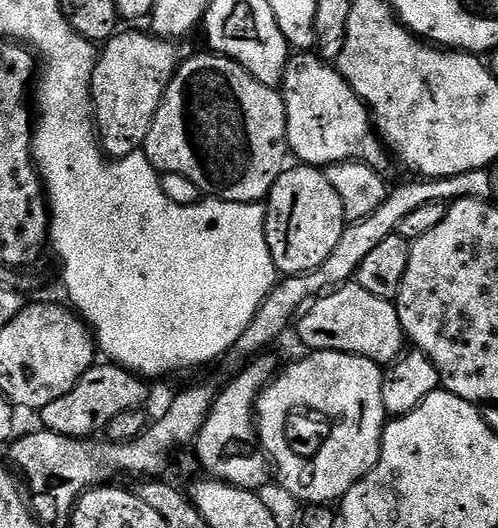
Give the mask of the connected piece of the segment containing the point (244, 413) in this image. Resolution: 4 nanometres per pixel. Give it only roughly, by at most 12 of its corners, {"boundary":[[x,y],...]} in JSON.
{"boundary":[[266,352],[217,393],[194,449],[209,479],[259,491],[270,466],[256,401]]}

